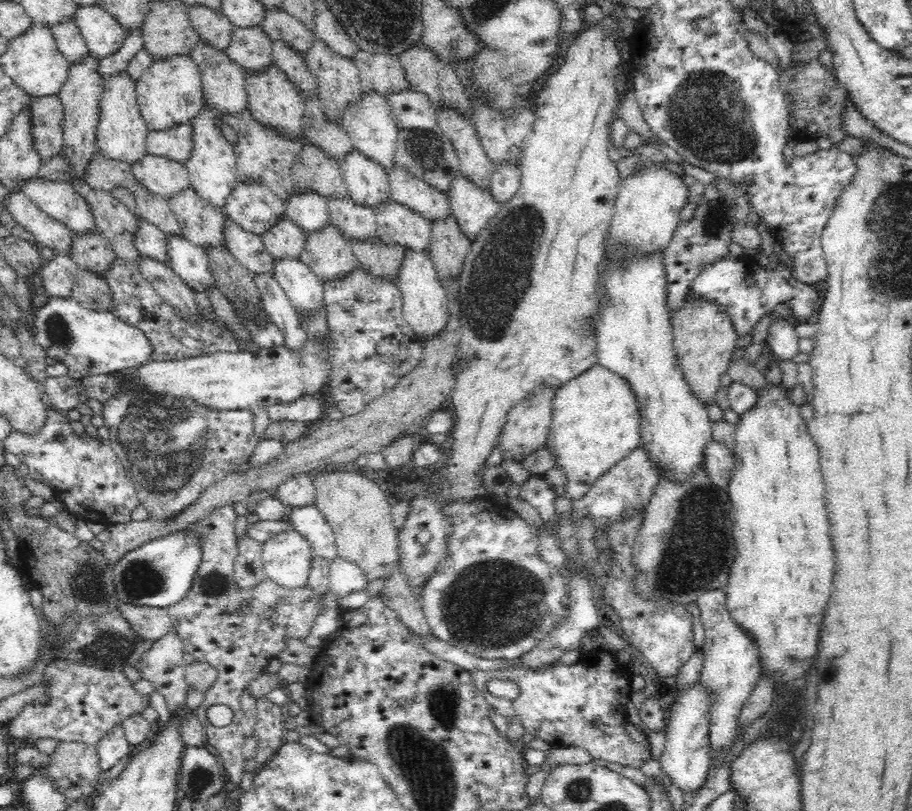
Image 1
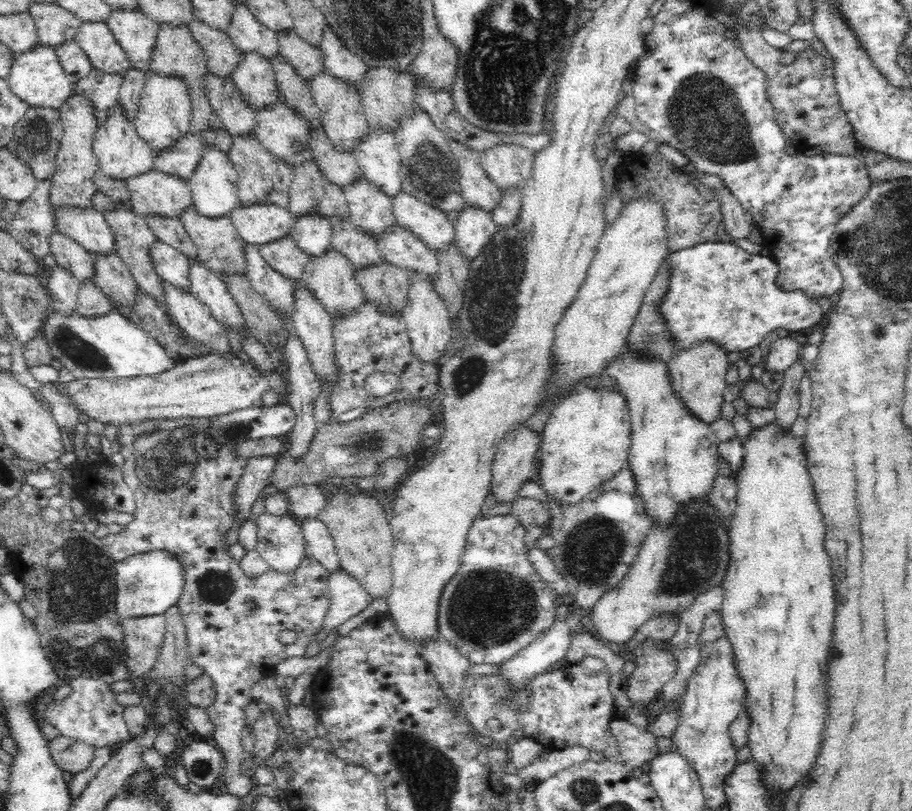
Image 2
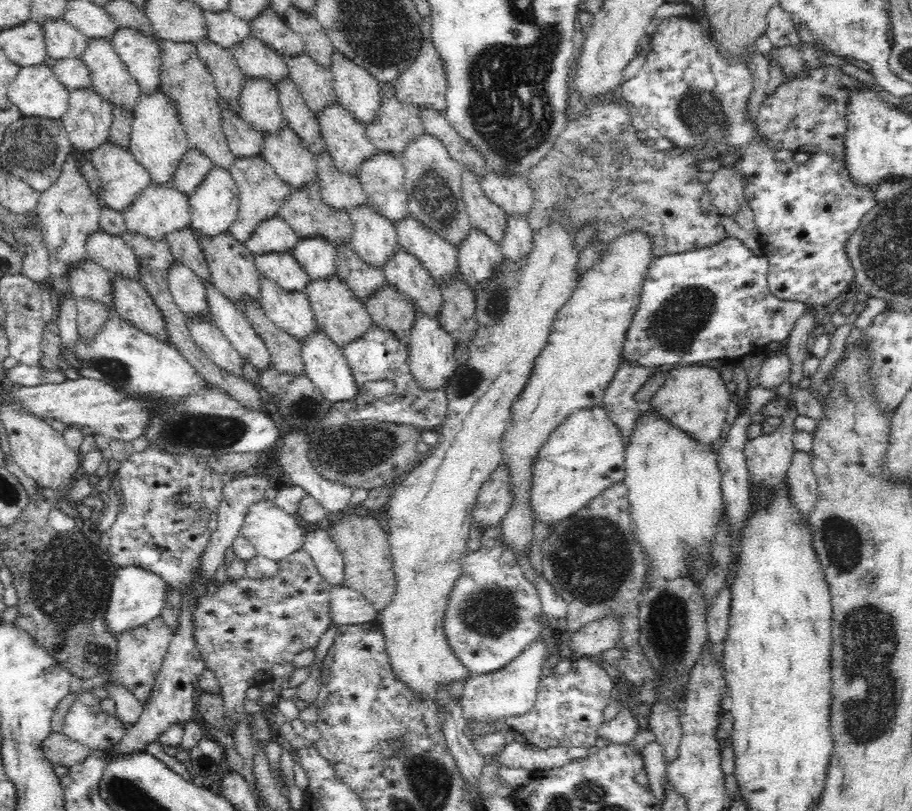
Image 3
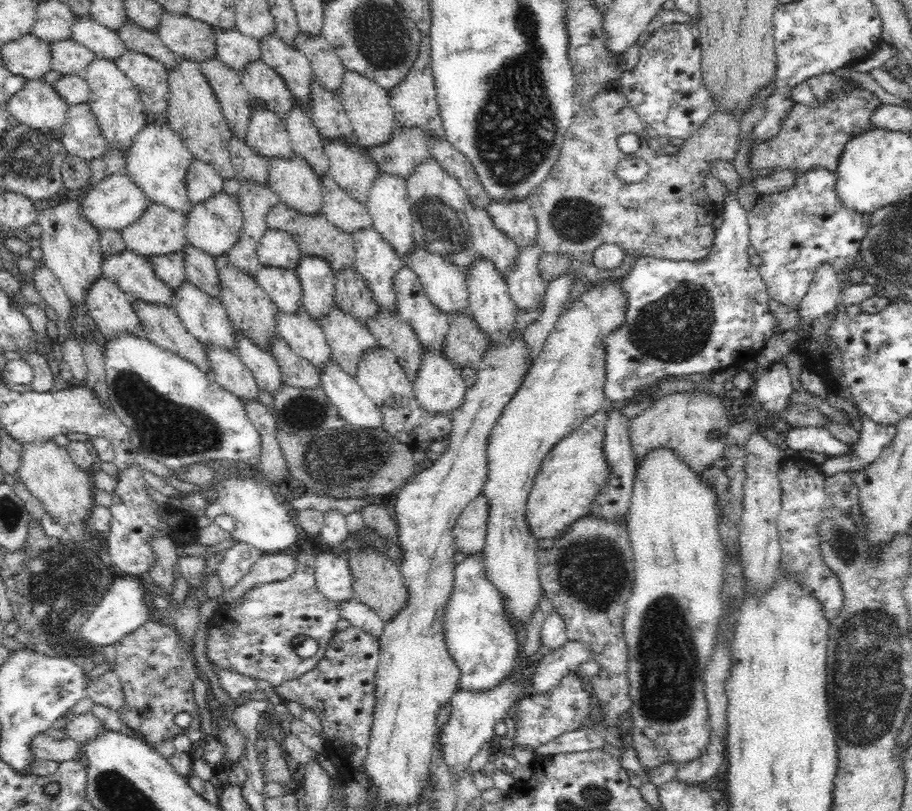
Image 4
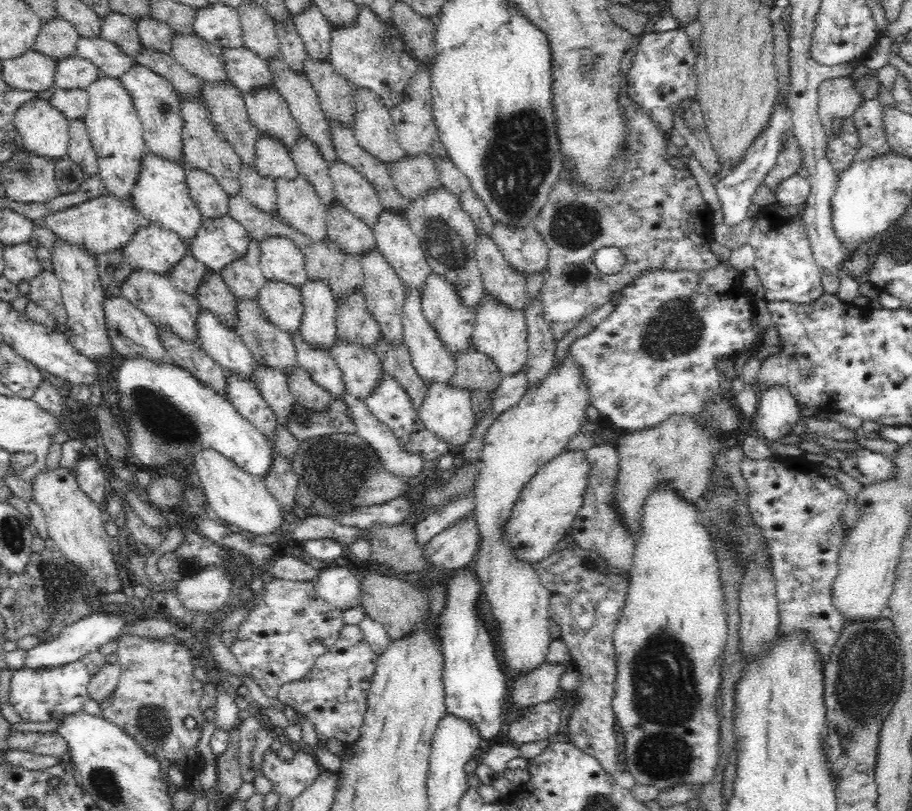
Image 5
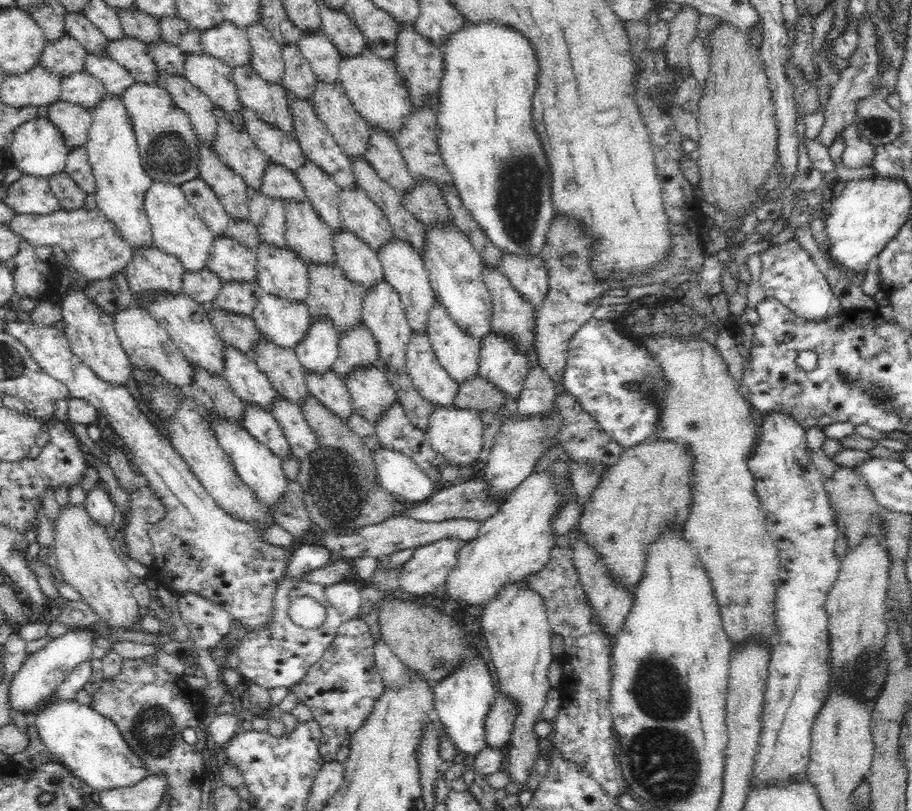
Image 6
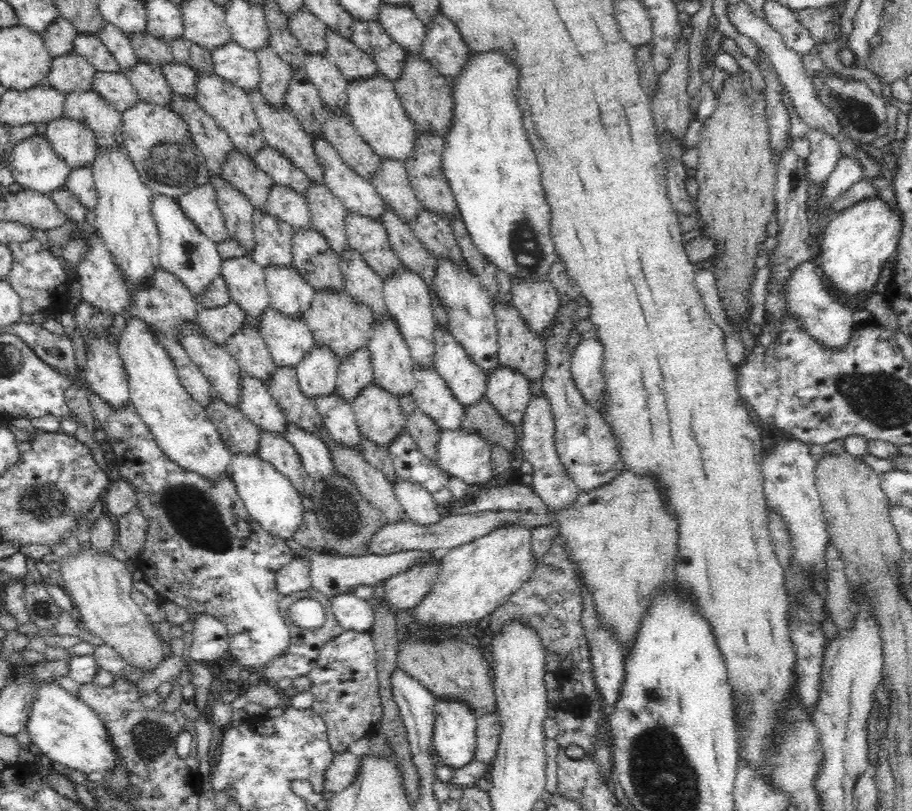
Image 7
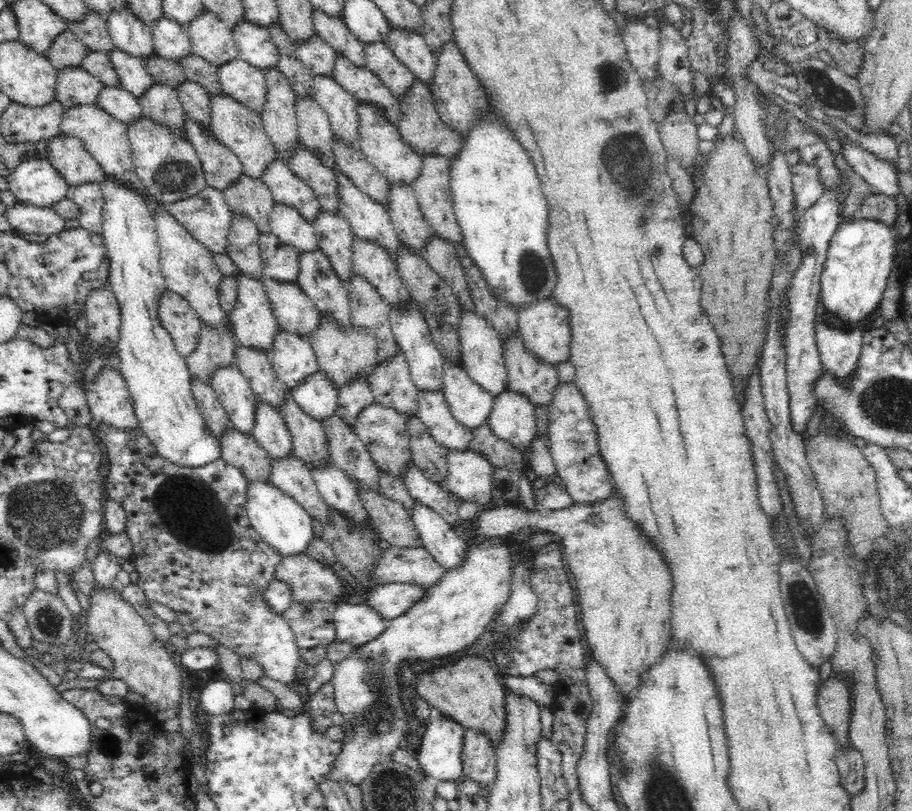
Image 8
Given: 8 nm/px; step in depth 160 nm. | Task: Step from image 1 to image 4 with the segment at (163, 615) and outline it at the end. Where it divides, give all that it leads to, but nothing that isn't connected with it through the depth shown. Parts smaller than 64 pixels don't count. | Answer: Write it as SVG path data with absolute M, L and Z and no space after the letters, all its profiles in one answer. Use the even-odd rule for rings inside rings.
M150 619L131 632L121 638L116 647L116 666L115 673L120 677L122 683L122 691L124 691L124 708L116 710L118 717L122 723L128 725L130 729L138 731L142 735L142 740L148 746L158 747L162 740L173 740L180 734L195 735L200 734L201 713L194 701L194 693L192 691L192 684L194 680L200 677L196 674L195 658L192 654L191 647L182 647L177 639L177 631L170 625L164 625L162 621L157 619ZM178 712L188 712L192 716L192 721L187 728L181 728L174 723L174 716Z

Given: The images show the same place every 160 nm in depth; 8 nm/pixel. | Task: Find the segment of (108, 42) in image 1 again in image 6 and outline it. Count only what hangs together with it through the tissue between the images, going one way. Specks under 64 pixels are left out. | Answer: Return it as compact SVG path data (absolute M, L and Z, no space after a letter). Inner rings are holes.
M106 94L104 100L91 111L92 124L87 132L88 151L96 180L97 209L116 225L118 233L130 243L132 250L154 245L149 216L144 208L146 190L154 180L148 177L140 158L133 121L121 96Z

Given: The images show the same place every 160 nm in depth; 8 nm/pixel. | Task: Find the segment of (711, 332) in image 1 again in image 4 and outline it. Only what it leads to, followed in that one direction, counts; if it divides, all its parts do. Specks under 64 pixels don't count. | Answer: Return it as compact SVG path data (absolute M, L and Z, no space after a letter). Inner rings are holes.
M704 385L678 386L675 394L666 394L631 420L630 443L634 463L641 463L647 452L666 447L674 449L684 463L702 474L722 456L726 448L728 429L731 427L726 406L716 394L710 394Z

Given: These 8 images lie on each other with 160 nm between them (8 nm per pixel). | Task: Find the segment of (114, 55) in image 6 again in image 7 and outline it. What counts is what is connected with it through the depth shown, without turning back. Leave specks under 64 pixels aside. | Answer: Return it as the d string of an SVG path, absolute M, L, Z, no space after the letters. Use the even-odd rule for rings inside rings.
M140 61L136 68L130 68L128 72L124 72L124 75L134 86L140 101L170 108L174 92L168 85L161 68Z

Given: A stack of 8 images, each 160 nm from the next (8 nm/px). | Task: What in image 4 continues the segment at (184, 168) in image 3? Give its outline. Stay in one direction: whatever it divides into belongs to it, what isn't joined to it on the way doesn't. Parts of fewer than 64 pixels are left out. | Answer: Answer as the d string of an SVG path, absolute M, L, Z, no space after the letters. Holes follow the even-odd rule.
M193 159L186 174L187 194L193 204L223 191L224 180L210 164Z

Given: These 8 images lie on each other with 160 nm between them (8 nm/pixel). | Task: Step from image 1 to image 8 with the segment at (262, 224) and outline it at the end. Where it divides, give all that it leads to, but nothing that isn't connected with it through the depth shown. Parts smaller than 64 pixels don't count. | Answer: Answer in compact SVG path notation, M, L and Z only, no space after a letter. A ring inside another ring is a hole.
M268 277L263 278L263 285L279 329L286 329L290 333L306 335L309 338L312 330L318 328L318 324L320 324L320 313L310 297L302 291L300 285L296 281L282 282Z

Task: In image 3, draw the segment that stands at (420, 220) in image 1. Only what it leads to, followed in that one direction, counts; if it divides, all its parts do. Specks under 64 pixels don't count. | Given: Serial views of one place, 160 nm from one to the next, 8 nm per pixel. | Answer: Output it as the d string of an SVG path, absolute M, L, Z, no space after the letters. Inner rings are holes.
M400 247L383 266L384 278L394 285L415 307L416 312L439 317L442 308L441 290L420 259Z

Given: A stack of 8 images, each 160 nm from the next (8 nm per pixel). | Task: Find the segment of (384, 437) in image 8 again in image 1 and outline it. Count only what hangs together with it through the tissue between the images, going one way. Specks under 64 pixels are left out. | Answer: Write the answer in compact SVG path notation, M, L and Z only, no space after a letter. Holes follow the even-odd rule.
M329 222L324 228L316 229L305 235L306 242L303 244L299 259L310 267L322 284L325 280L347 277L352 269L358 267L358 259L355 257L352 242L348 240L348 237L344 237L342 231L332 223Z

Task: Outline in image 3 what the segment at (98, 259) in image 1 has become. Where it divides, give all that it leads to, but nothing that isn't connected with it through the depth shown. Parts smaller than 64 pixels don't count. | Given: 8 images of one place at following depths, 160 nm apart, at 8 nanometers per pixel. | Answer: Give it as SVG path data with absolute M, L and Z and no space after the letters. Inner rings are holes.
M115 276L111 279L111 289L113 308L117 316L142 332L169 344L164 317L138 279Z

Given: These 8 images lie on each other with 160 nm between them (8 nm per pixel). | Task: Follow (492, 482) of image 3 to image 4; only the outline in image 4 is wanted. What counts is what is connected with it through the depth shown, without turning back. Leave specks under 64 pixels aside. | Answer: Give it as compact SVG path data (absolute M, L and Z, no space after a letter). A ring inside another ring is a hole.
M480 493L466 506L453 529L456 553L472 556L476 552L483 552L489 517L488 499L484 497L484 493Z

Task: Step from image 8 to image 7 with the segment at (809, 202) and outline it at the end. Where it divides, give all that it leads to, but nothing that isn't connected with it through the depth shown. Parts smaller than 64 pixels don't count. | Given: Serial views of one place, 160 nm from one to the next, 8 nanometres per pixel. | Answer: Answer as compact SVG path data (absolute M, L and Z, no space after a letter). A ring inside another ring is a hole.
M810 128L806 134L811 144L811 152L806 159L806 184L825 182L838 166L840 143L834 137L816 129Z

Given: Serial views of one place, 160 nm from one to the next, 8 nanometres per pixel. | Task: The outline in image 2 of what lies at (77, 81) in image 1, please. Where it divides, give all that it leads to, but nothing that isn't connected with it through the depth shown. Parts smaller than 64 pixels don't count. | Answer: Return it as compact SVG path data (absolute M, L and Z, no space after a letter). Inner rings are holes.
M73 92L64 100L59 116L63 125L63 137L57 152L56 172L51 177L53 184L50 190L50 212L52 214L58 207L76 207L76 209L92 207L91 200L97 192L93 179L100 172L98 159L93 151L94 135L99 127L94 106L91 106L87 98Z

